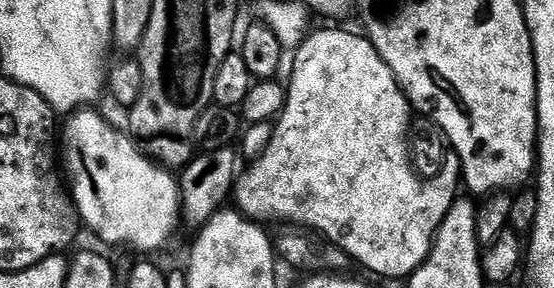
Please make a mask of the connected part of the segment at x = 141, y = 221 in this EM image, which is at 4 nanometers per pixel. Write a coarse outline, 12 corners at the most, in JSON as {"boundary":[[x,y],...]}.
{"boundary":[[96,111],[67,118],[79,220],[152,255],[182,221],[177,178]]}

